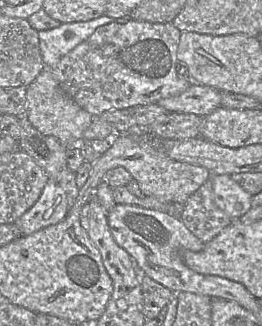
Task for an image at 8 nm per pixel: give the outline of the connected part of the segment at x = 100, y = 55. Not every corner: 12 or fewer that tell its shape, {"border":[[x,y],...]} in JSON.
{"border":[[129,19],[98,27],[50,68],[92,116],[158,104],[181,32]]}

